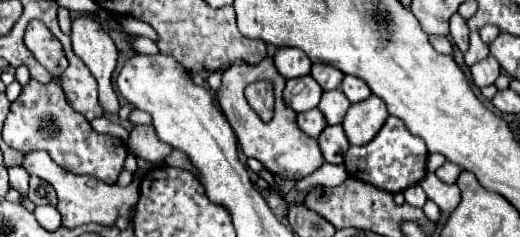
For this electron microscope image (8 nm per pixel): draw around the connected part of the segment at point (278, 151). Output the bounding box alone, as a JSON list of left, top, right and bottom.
[216,57,324,179]

